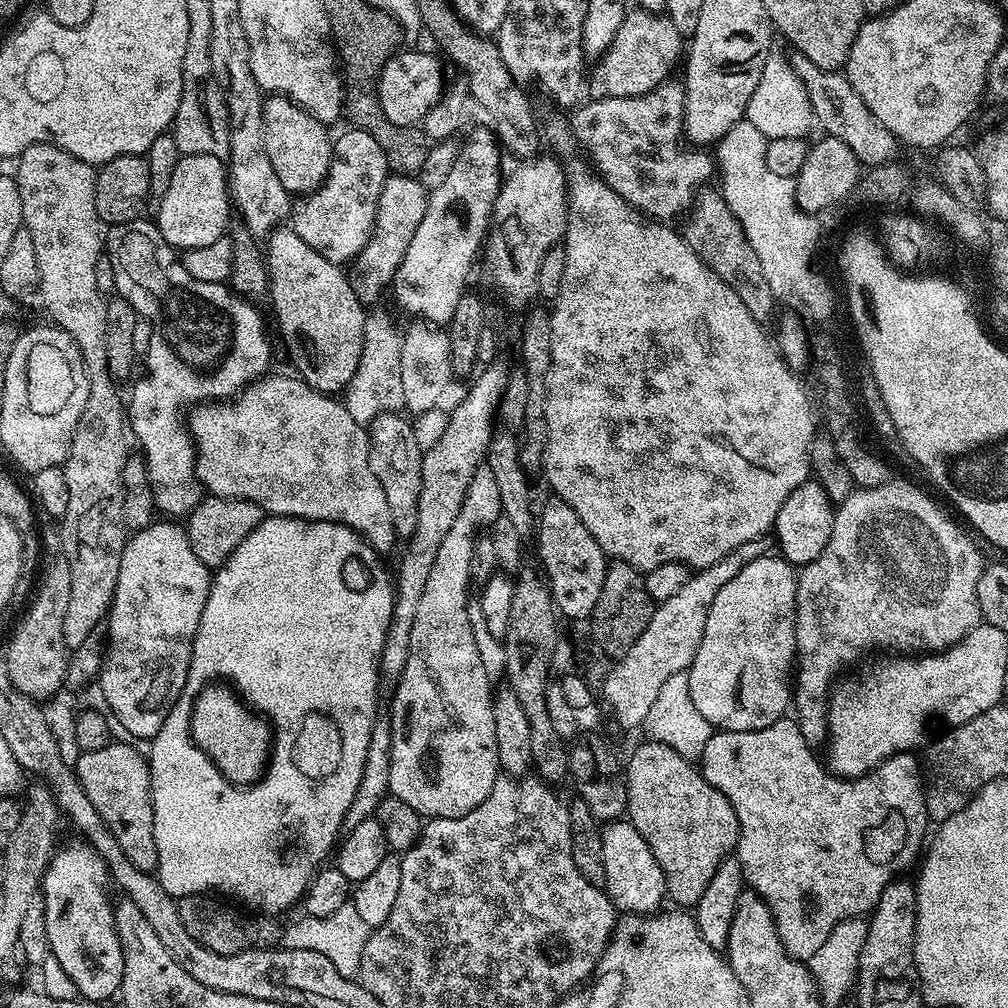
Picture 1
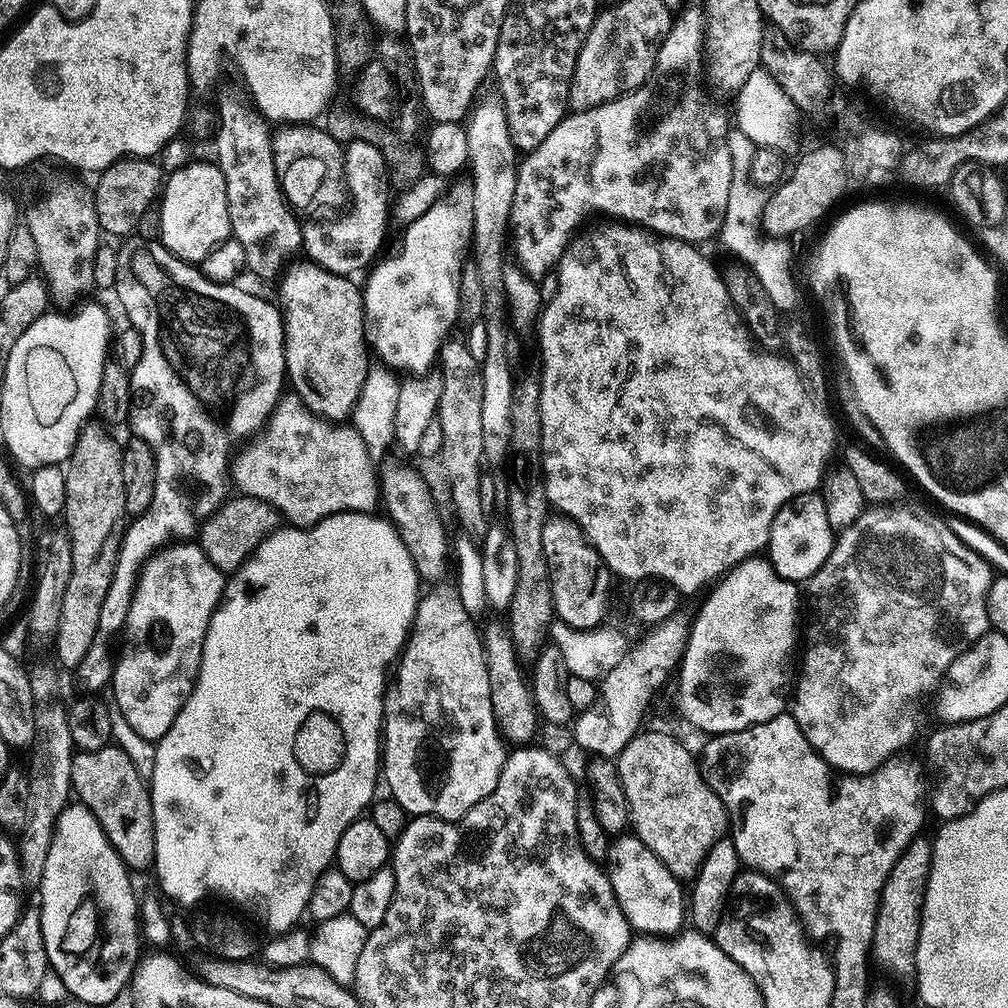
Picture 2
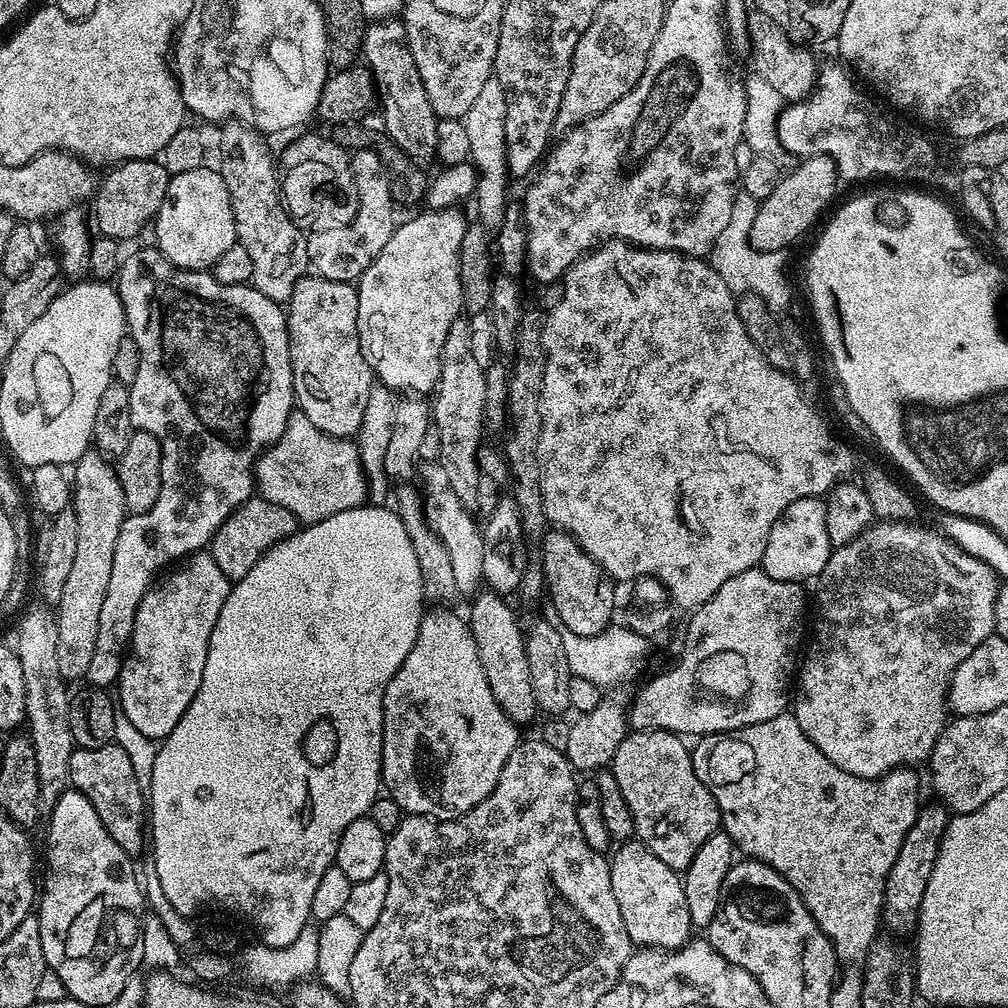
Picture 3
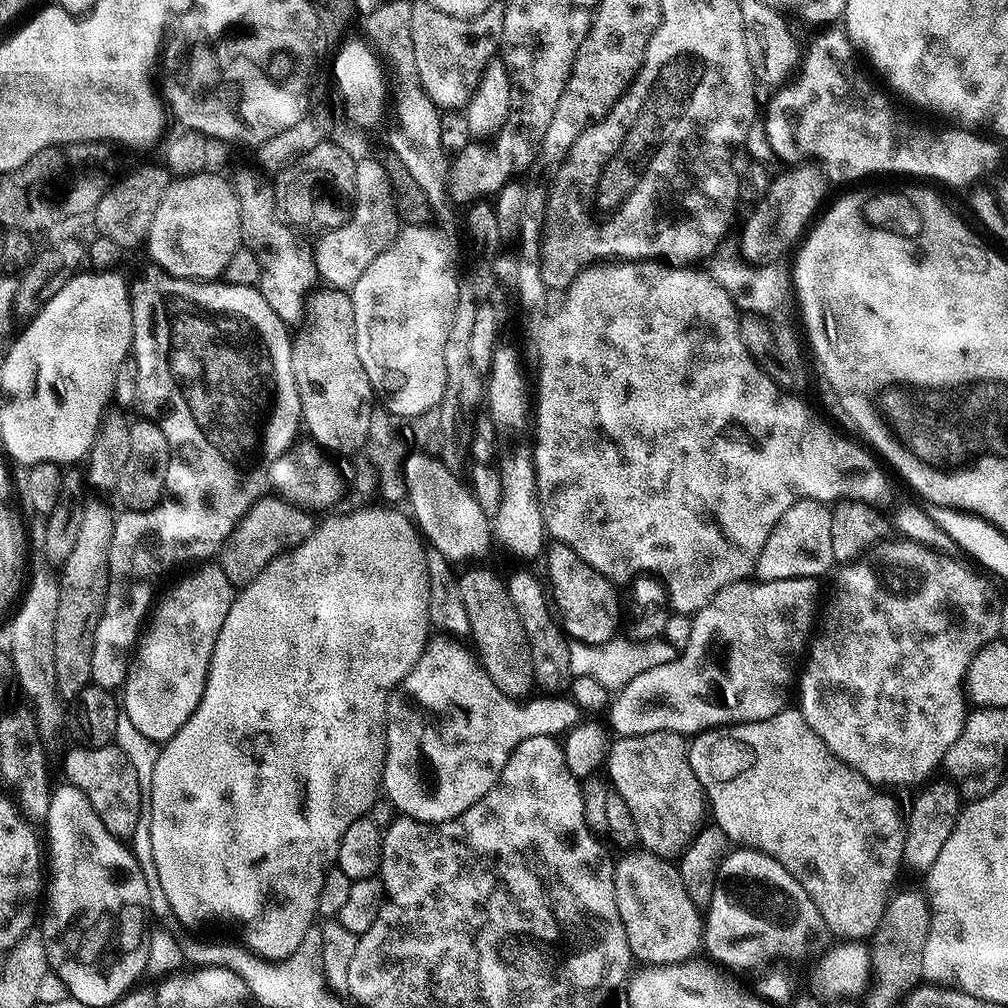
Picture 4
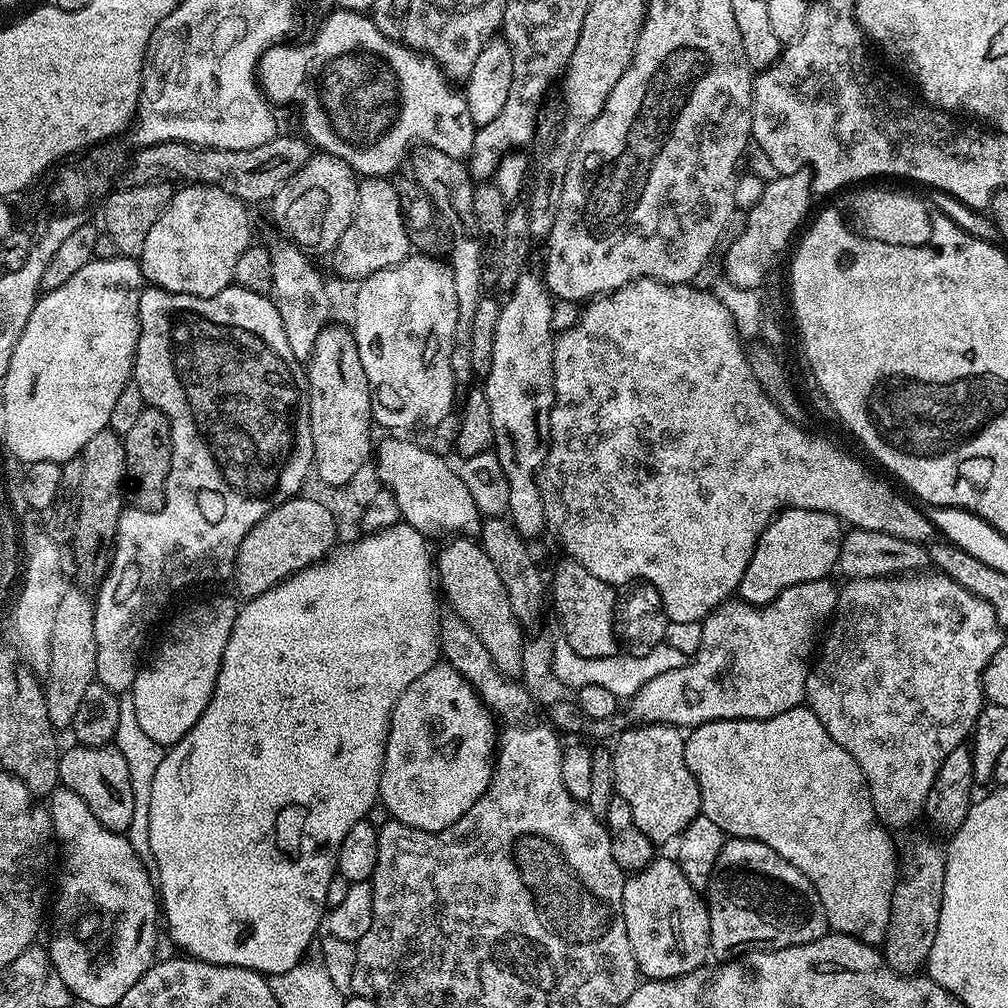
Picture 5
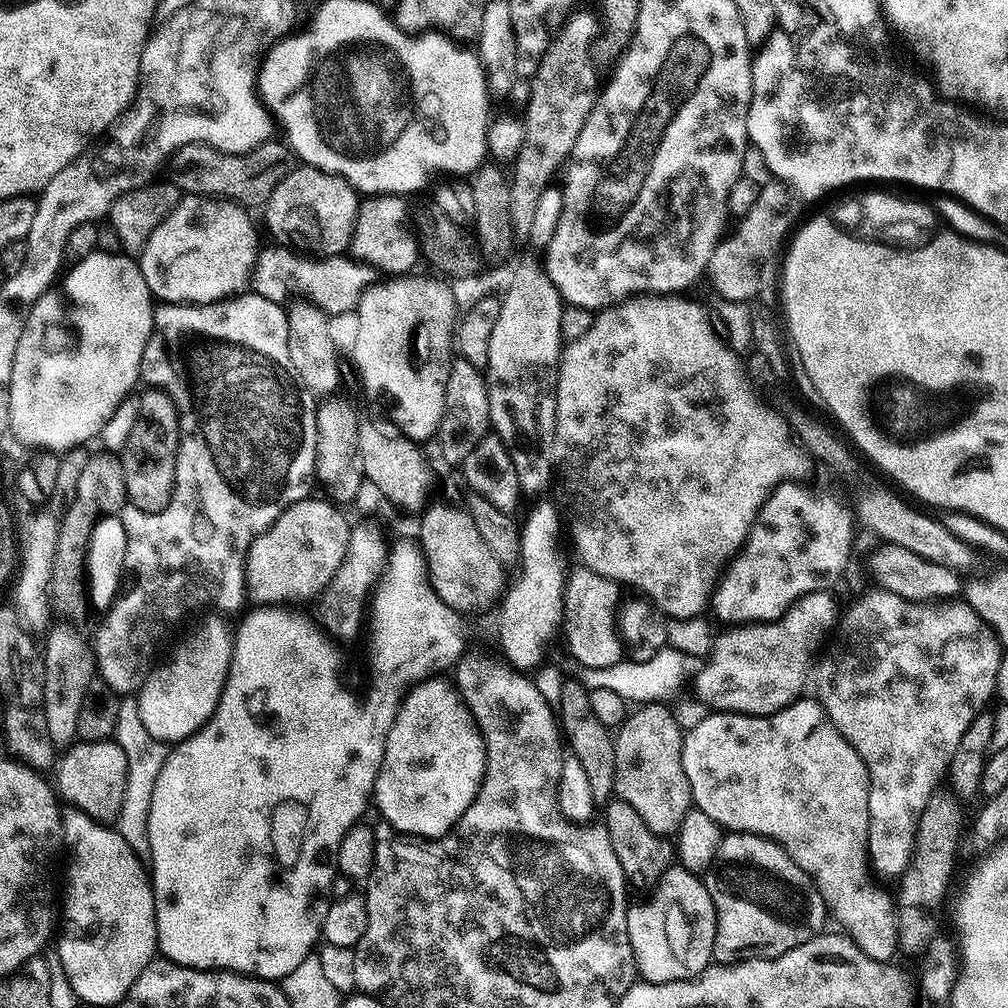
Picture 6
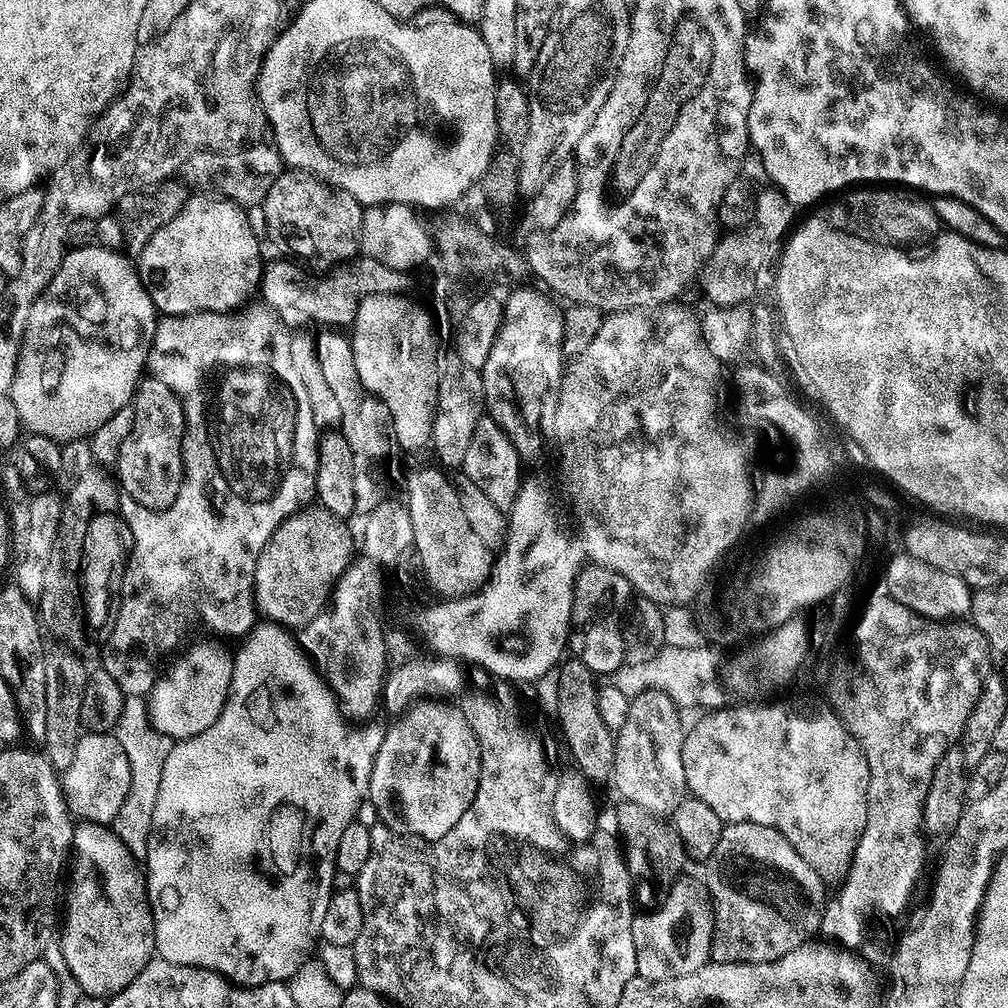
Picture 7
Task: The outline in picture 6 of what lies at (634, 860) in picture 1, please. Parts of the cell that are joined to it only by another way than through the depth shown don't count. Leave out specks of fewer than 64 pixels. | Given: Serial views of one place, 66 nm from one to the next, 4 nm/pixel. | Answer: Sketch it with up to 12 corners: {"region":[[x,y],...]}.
{"region":[[672,862],[629,903],[639,979],[665,984],[713,963],[714,902]]}

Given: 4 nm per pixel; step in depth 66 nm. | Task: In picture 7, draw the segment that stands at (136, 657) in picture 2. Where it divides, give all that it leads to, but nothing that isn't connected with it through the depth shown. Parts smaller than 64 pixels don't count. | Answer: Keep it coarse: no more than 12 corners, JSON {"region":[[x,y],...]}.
{"region":[[216,644],[175,657],[146,697],[174,742],[214,726],[233,659]]}

